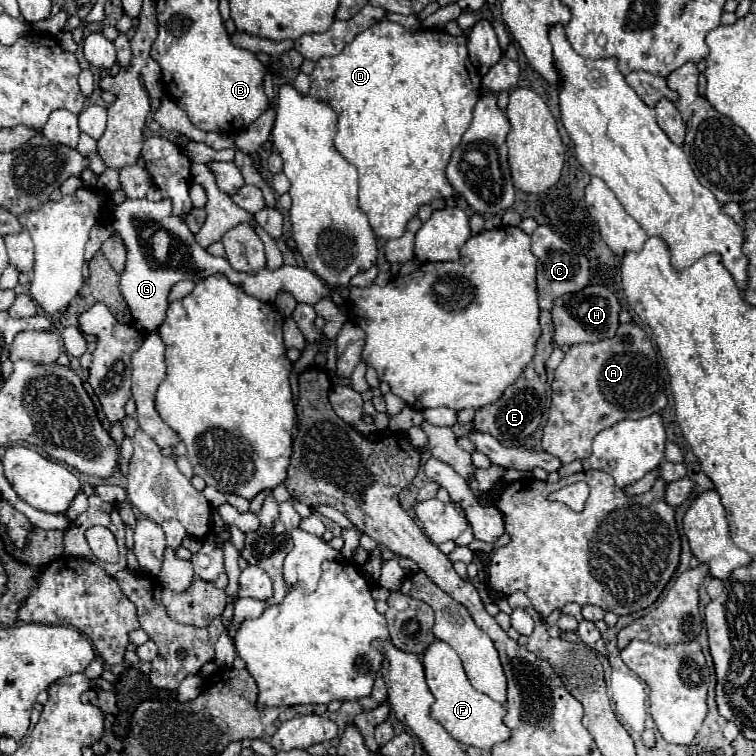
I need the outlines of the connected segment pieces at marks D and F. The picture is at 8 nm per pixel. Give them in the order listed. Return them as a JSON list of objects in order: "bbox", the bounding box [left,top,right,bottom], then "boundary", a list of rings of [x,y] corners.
[{"bbox":[309,20,481,239],"boundary":[[[382,20],[375,25],[371,25],[369,29],[361,31],[339,55],[335,57],[323,57],[317,61],[313,73],[309,75],[311,79],[311,95],[327,101],[333,105],[333,109],[339,115],[339,129],[335,135],[335,147],[337,151],[351,163],[357,167],[359,171],[359,207],[365,211],[365,215],[369,217],[369,225],[373,229],[373,233],[381,239],[393,239],[393,237],[401,237],[405,233],[405,225],[407,221],[417,215],[419,207],[425,203],[431,203],[433,199],[453,199],[457,193],[455,189],[449,185],[447,177],[445,177],[445,167],[451,159],[451,151],[459,145],[463,133],[467,131],[467,127],[471,125],[471,113],[473,107],[477,103],[477,99],[481,94],[481,75],[479,69],[469,61],[467,63],[467,39],[465,37],[451,37],[445,31],[433,31],[433,29],[419,29],[419,31],[407,31],[405,27],[391,23],[389,20]]]},{"bbox":[423,641,511,751],"boundary":[[[435,641],[423,655],[425,677],[431,693],[435,695],[435,703],[431,707],[431,717],[435,717],[451,737],[455,737],[463,745],[479,747],[481,751],[491,751],[493,745],[503,743],[511,737],[509,727],[503,723],[505,707],[493,701],[489,695],[477,691],[463,669],[463,663],[455,649],[451,649],[443,641]]]}]

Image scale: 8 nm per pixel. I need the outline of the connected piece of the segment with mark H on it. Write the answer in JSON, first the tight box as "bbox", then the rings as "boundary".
{"bbox":[553,285,621,347],"boundary":[[[589,285],[581,289],[579,293],[563,295],[555,301],[553,305],[553,323],[555,323],[555,337],[553,341],[559,347],[571,347],[579,343],[589,343],[589,341],[603,341],[615,335],[619,327],[619,311],[621,303],[617,301],[615,293],[611,293],[603,285]]]}

